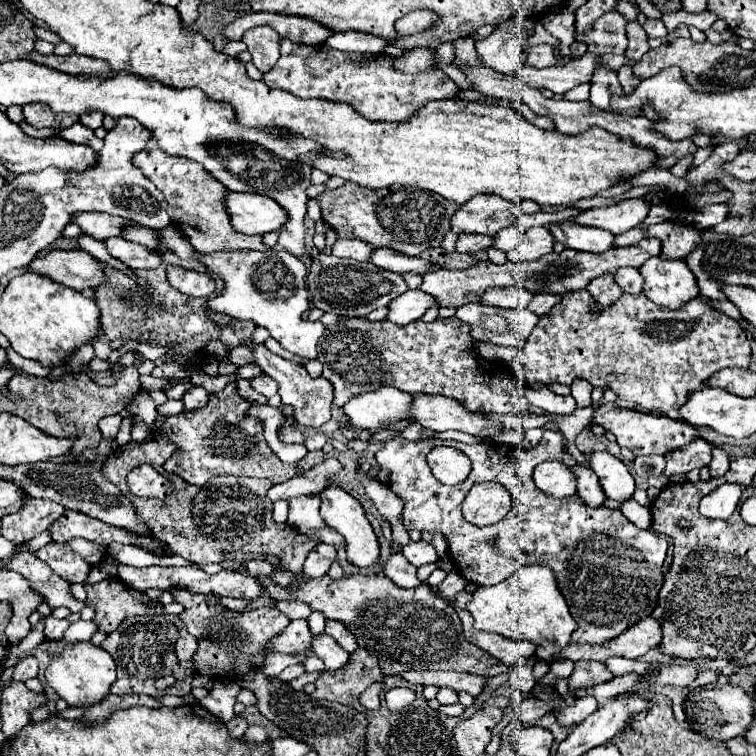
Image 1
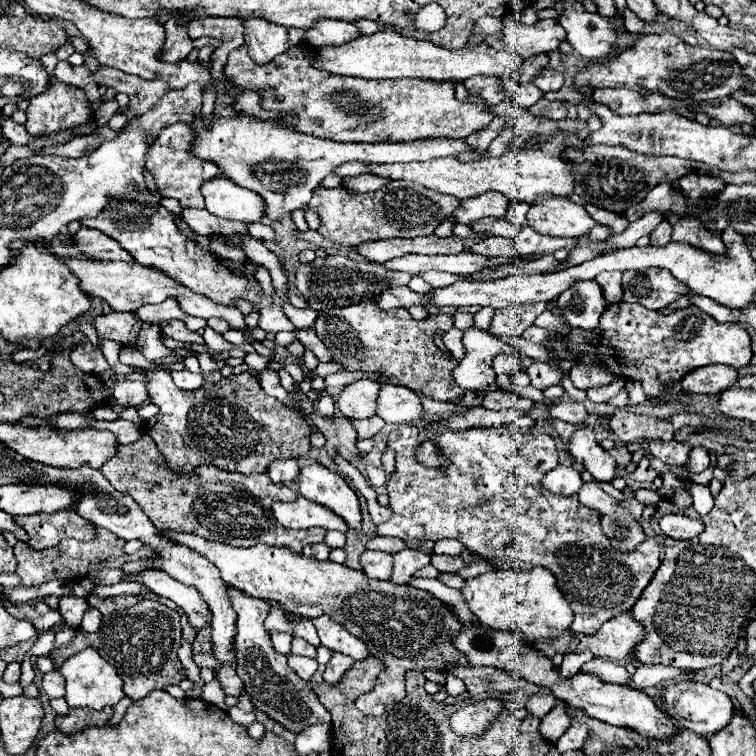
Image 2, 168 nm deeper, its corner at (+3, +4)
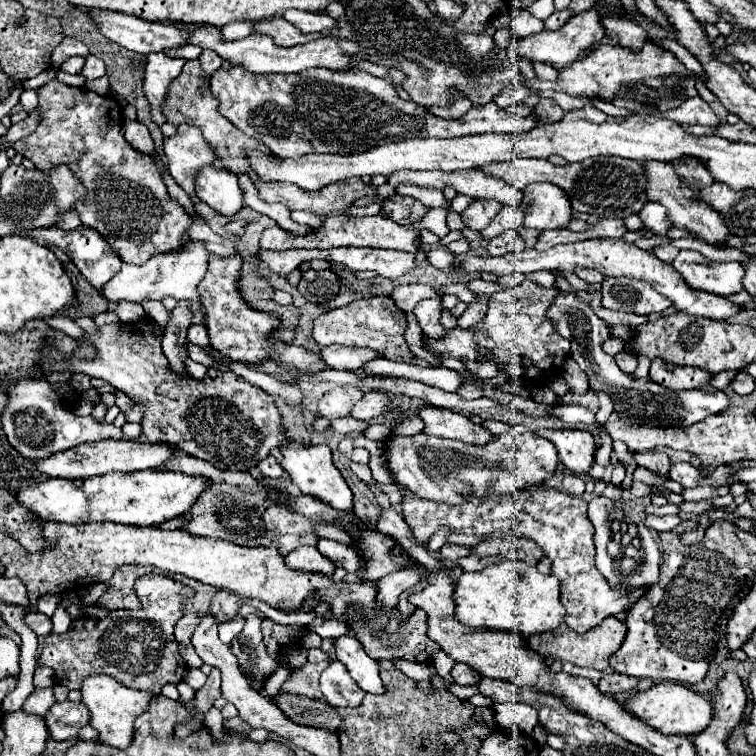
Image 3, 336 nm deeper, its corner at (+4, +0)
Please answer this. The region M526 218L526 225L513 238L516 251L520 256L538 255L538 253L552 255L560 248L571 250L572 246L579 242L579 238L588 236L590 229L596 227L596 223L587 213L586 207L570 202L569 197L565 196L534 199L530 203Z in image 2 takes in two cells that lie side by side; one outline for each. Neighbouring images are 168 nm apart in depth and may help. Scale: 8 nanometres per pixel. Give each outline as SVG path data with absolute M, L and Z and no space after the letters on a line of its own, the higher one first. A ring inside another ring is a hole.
M565 196L536 198L530 203L526 225L546 236L579 239L596 227L586 207L574 204Z
M524 225L516 237L513 238L516 251L520 256L538 255L538 253L552 255L553 252L560 248L571 250L572 246L577 242L579 242L578 239L539 234L529 225Z

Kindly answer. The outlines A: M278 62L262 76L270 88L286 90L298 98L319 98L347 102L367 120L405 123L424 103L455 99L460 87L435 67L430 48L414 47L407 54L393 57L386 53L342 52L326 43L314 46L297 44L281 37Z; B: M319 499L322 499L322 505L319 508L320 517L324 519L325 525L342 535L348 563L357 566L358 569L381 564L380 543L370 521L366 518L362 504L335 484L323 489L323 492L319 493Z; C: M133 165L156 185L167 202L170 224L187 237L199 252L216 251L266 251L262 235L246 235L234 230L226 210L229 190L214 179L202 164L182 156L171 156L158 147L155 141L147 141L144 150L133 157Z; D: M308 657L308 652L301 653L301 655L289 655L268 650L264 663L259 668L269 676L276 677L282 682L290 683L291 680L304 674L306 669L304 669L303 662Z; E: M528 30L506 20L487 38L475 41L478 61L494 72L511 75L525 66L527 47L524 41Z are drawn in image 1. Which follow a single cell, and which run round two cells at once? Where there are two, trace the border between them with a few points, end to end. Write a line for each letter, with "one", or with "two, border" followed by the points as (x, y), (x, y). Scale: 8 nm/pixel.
A: two, border (397, 57), (393, 64), (399, 70), (415, 72), (434, 67)
B: one
C: one
D: two, border (302, 663), (292, 663), (275, 676)
E: one

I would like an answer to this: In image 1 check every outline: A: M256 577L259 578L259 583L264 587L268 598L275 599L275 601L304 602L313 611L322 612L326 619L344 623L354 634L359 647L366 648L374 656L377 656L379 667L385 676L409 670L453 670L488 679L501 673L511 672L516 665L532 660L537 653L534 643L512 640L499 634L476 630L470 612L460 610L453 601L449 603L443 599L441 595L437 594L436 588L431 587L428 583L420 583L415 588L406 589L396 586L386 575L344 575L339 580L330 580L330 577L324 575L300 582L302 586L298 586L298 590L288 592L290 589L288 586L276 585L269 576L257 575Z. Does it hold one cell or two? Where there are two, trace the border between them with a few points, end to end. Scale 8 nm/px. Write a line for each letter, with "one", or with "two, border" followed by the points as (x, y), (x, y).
A: two, border (451, 603), (461, 621), (464, 637), (503, 663), (514, 666)

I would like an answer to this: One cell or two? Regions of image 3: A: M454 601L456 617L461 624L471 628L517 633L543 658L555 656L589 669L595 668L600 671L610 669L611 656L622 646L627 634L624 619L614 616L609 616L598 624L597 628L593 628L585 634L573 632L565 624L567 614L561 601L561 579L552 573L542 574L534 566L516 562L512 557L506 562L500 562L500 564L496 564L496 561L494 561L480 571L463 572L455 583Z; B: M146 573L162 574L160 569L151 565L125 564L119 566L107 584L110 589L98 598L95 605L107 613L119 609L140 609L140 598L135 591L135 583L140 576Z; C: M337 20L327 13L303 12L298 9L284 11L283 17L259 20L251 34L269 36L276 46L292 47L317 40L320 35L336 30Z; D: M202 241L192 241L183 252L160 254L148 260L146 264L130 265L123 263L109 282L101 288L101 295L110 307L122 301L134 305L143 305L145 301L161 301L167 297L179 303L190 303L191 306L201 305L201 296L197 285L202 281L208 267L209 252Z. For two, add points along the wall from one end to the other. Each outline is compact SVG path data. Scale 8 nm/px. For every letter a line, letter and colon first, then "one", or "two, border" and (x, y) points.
A: two, border (564, 623), (562, 622), (550, 631), (532, 634), (525, 640)
B: one
C: two, border (282, 17), (307, 34), (320, 34)
D: one

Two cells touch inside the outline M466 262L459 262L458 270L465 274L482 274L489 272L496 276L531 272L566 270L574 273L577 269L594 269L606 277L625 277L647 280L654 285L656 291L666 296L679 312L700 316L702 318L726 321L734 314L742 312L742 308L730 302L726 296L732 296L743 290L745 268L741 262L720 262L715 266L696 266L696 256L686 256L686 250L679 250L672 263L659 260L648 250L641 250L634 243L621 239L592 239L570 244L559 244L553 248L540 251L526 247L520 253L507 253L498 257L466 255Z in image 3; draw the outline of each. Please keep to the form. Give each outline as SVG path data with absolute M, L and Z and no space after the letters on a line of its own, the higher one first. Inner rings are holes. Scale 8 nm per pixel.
M592 239L570 244L559 244L553 248L540 251L526 247L520 253L507 253L498 257L483 257L466 255L463 259L466 262L459 262L458 270L465 274L482 274L489 272L496 276L531 272L566 270L574 273L577 269L594 269L606 277L625 277L630 279L647 280L654 285L656 291L666 296L668 300L679 310L679 312L700 316L702 318L726 321L734 314L742 312L742 308L728 298L710 294L709 292L695 291L690 288L678 271L671 266L671 263L659 260L648 250L641 250L634 243L624 242L621 239Z
M679 250L673 257L671 266L678 271L686 284L695 291L709 292L717 296L728 297L743 290L745 268L741 262L720 262L715 266L696 266L696 256L686 256L686 250Z

